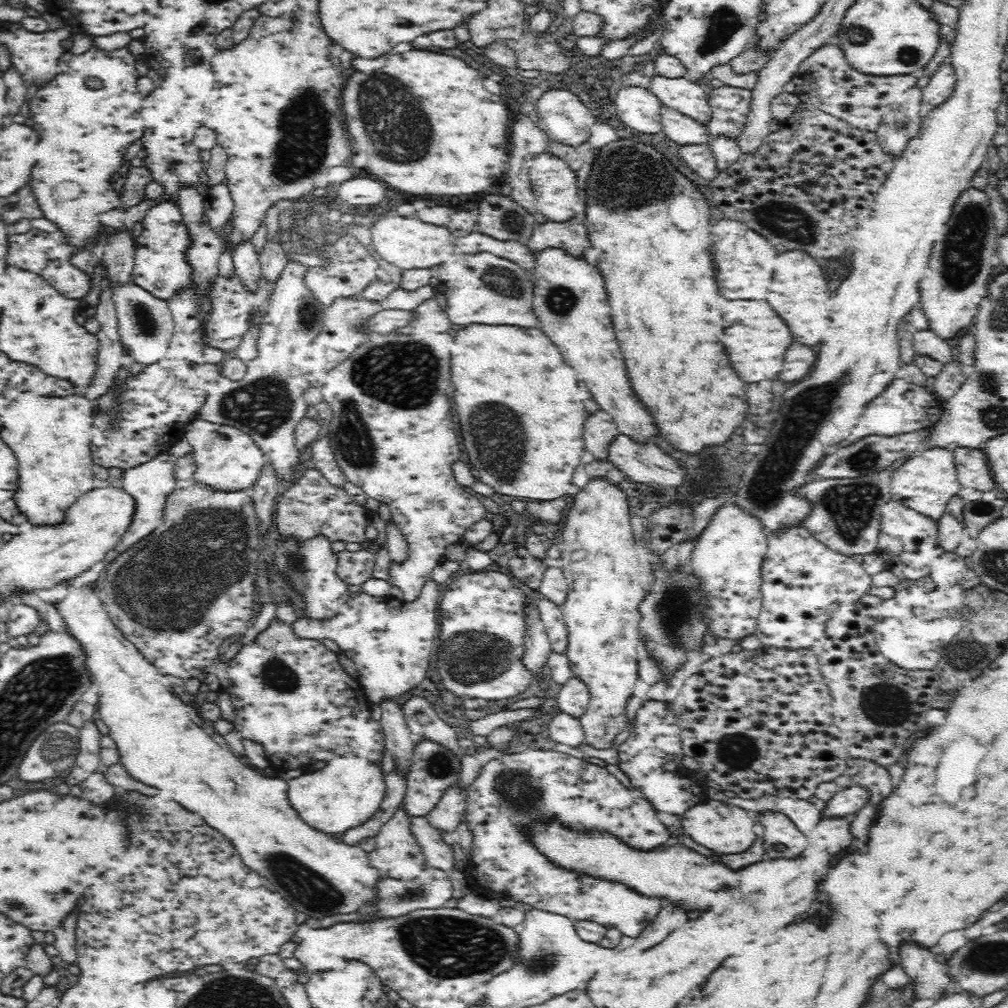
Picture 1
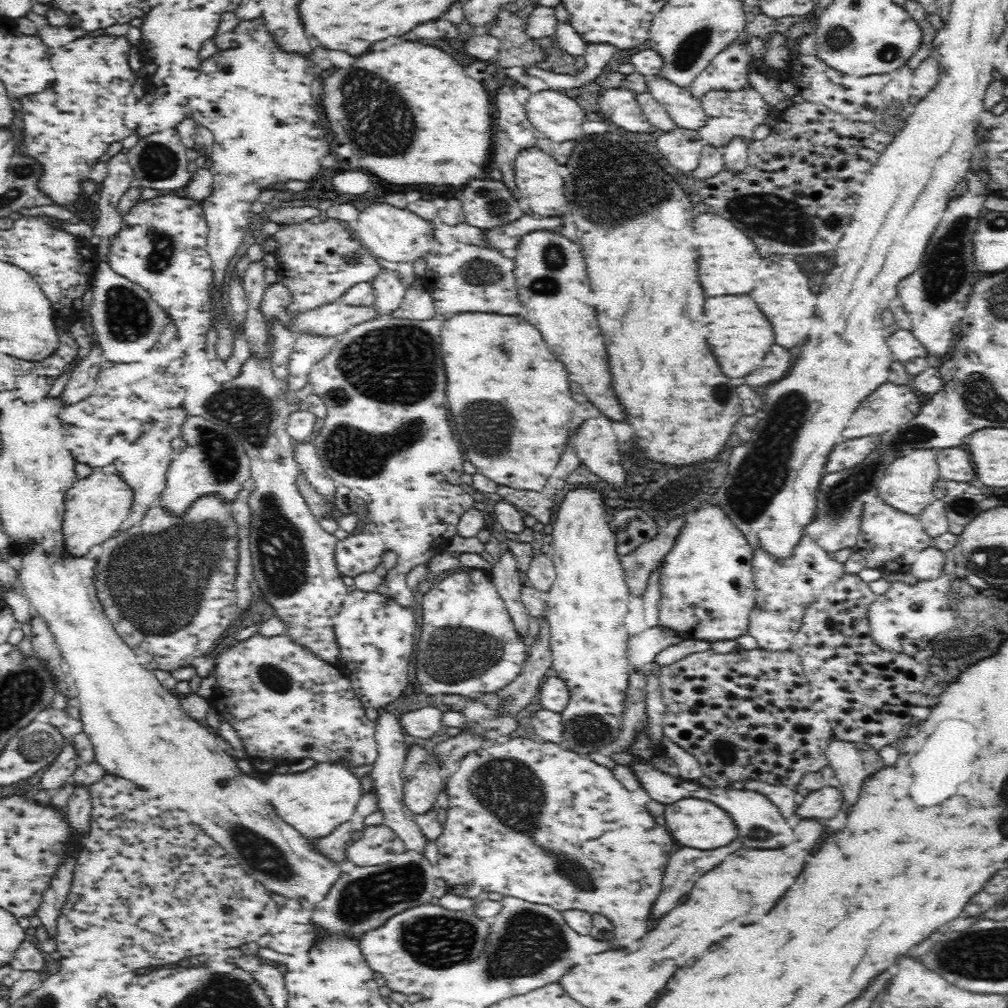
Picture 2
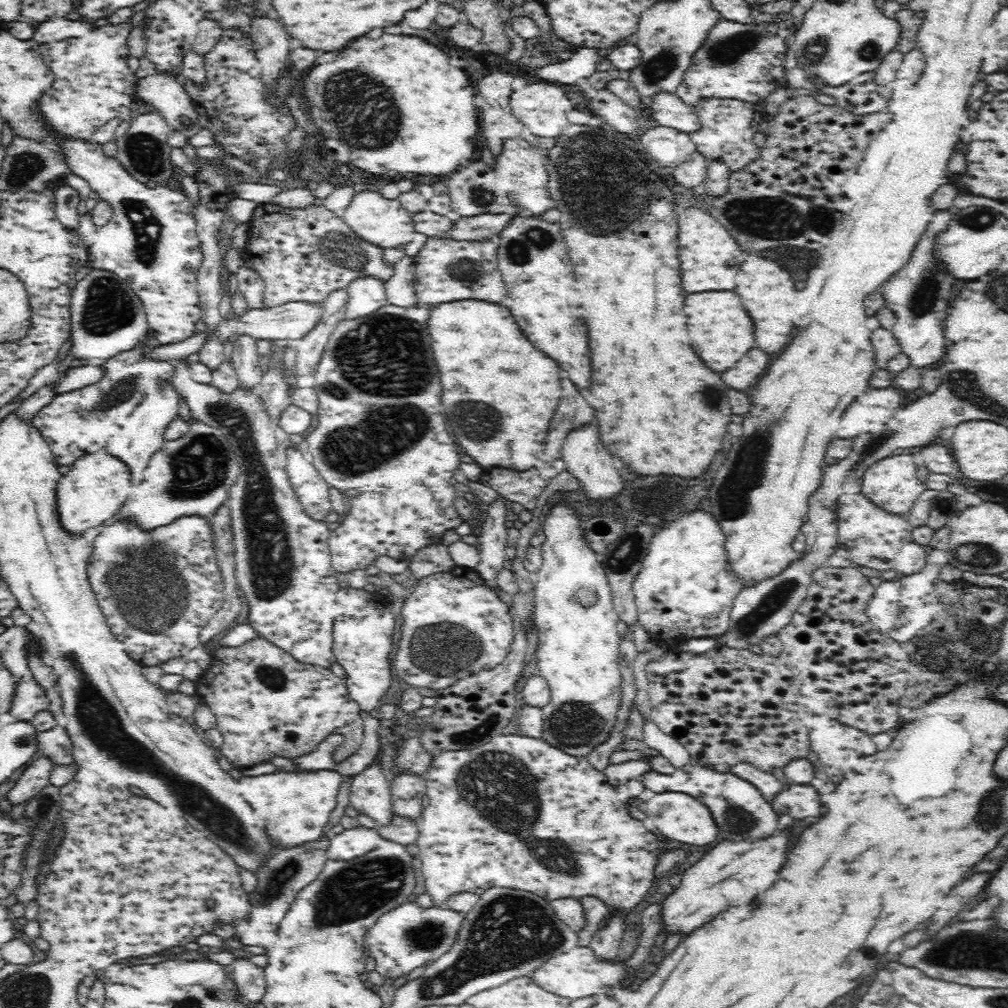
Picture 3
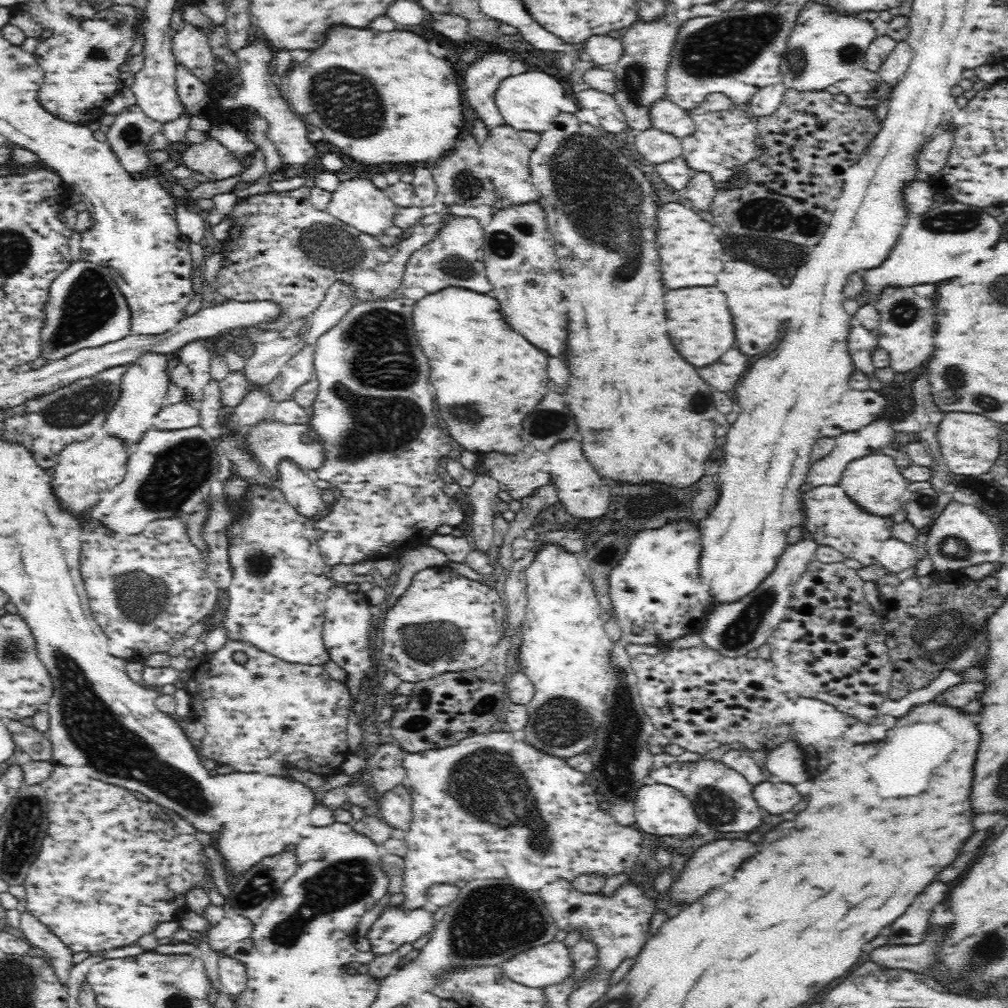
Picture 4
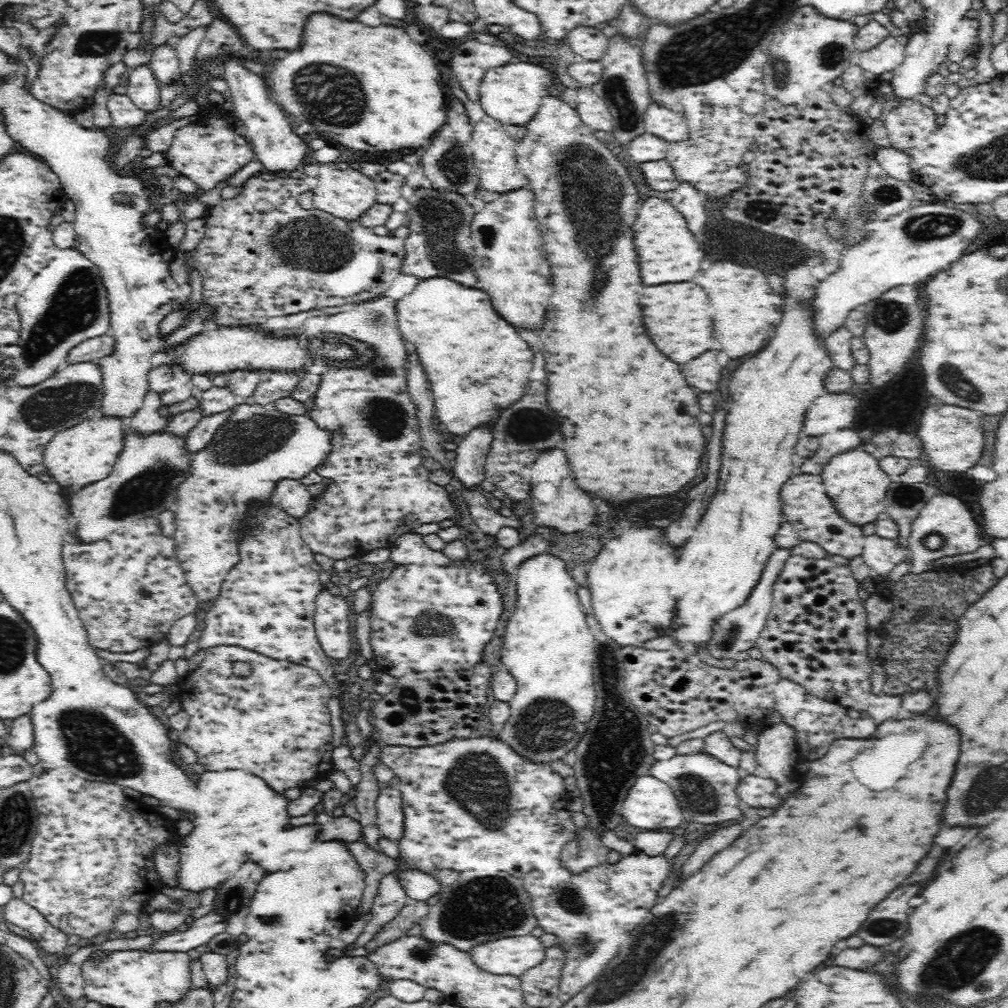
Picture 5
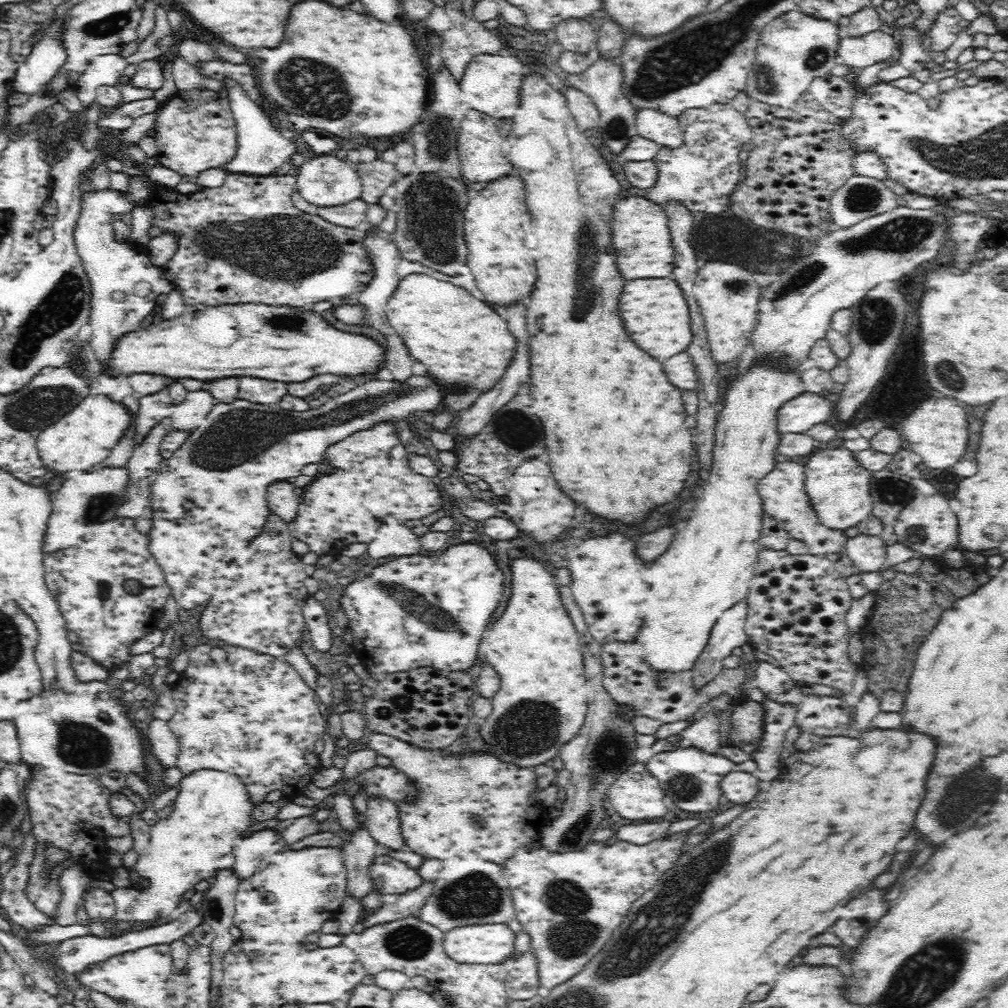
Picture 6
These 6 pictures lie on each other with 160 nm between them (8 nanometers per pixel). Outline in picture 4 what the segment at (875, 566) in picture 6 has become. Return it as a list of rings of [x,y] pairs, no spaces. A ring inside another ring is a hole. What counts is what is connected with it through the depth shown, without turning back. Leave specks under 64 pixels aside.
[[[894,537],[883,540],[878,551],[878,563],[884,570],[888,570],[888,573],[916,567],[919,559],[919,555],[912,549],[910,543],[896,540]]]

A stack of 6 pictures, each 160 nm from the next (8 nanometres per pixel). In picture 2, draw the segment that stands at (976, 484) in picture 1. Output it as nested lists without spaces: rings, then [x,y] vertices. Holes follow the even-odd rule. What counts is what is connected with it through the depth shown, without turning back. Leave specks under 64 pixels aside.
[[[942,448],[935,455],[939,476],[944,481],[972,483],[975,478],[969,453],[963,448]]]

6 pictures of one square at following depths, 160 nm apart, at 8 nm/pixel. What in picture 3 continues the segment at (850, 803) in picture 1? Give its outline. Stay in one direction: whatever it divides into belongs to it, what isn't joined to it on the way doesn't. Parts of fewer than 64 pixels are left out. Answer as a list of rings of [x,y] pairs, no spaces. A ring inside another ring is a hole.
[[[792,784],[786,790],[773,794],[769,803],[779,816],[794,820],[804,816],[818,816],[818,796],[818,790],[811,785]]]

